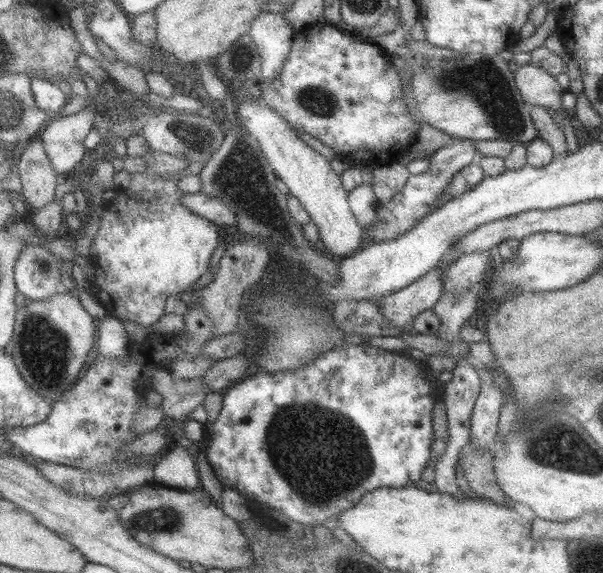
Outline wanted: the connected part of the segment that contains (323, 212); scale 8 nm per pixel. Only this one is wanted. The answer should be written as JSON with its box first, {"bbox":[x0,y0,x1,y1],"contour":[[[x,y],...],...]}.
{"bbox":[233,102,366,260],"contour":[[[241,102],[233,115],[238,117],[262,144],[274,172],[287,185],[291,194],[297,197],[311,215],[318,227],[321,241],[326,251],[339,260],[354,254],[363,246],[366,229],[359,224],[347,202],[347,191],[342,188],[340,178],[330,165],[330,159],[320,155],[300,139],[296,128],[292,127],[271,107],[256,102]]]}

